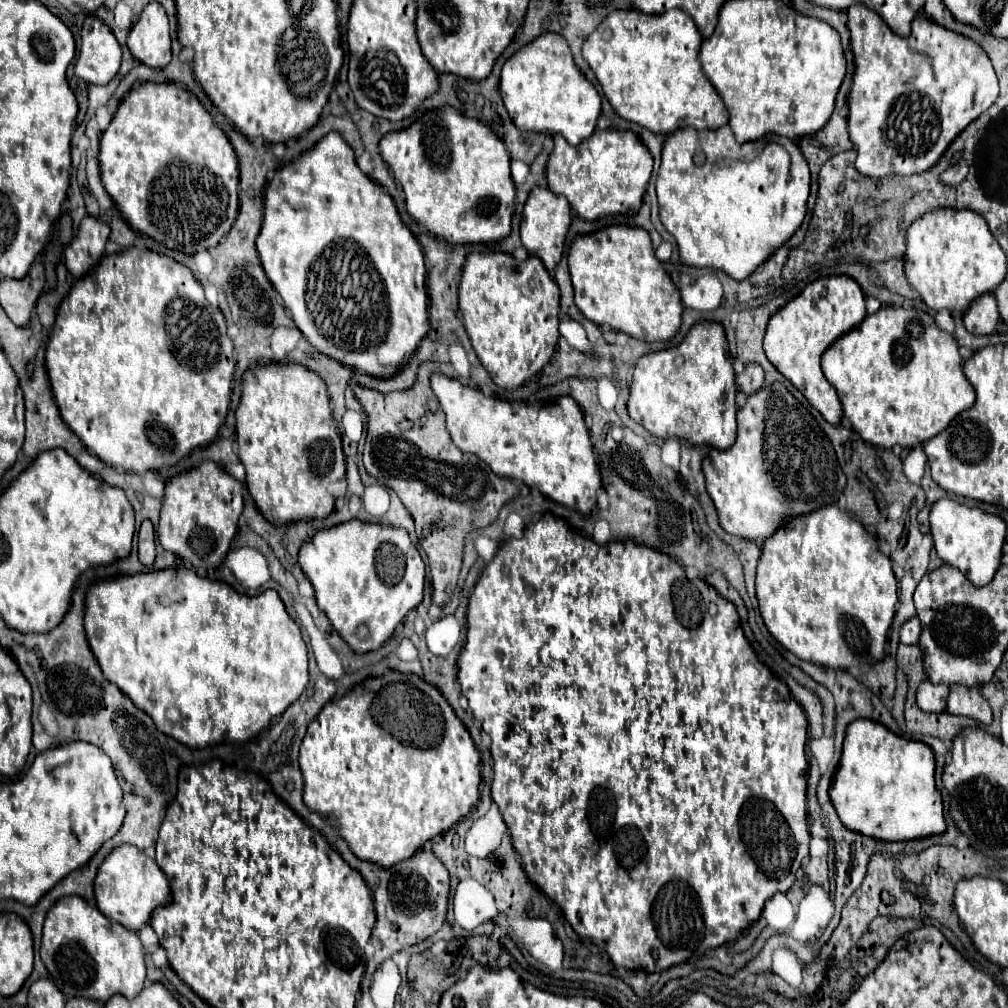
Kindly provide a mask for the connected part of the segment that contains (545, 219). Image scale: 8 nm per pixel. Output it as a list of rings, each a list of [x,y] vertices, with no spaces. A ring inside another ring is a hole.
[[[534,188],[524,204],[524,212],[522,212],[522,222],[520,222],[520,238],[524,248],[528,250],[530,256],[540,258],[546,264],[546,270],[552,272],[552,268],[556,268],[556,264],[560,262],[562,254],[564,254],[564,242],[566,242],[566,234],[568,228],[572,224],[572,212],[570,212],[570,204],[564,196],[556,196],[552,190],[548,188]]]

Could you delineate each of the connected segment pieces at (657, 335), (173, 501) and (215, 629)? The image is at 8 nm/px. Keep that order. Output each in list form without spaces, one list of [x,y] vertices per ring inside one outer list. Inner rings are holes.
[[[612,226],[596,236],[578,236],[568,254],[578,310],[598,326],[610,326],[644,342],[666,342],[682,324],[680,290],[654,256],[644,228]]]
[[[202,462],[198,468],[192,468],[190,472],[182,472],[172,482],[166,486],[166,496],[162,504],[162,514],[160,514],[160,528],[158,528],[158,538],[160,544],[168,550],[174,552],[176,556],[188,560],[194,568],[218,568],[224,560],[224,556],[230,550],[232,538],[238,528],[238,518],[242,514],[242,486],[236,482],[224,468],[220,468],[216,462]]]
[[[180,566],[180,568],[168,568],[168,570],[158,570],[158,572],[148,572],[148,574],[132,574],[132,576],[118,576],[116,580],[102,580],[96,582],[90,592],[86,594],[86,618],[84,618],[84,628],[88,636],[88,644],[100,662],[100,668],[108,680],[112,680],[130,700],[144,712],[148,712],[160,730],[178,742],[190,746],[190,748],[204,748],[212,742],[220,742],[222,738],[232,740],[232,742],[248,742],[258,732],[270,724],[274,714],[282,714],[306,688],[308,684],[308,656],[306,656],[306,644],[302,640],[298,624],[290,618],[290,614],[284,608],[284,602],[280,600],[276,590],[266,590],[258,596],[244,596],[232,590],[230,584],[218,582],[218,580],[208,580],[200,578],[192,570]],[[170,706],[176,706],[182,712],[180,722],[166,726],[166,710]]]

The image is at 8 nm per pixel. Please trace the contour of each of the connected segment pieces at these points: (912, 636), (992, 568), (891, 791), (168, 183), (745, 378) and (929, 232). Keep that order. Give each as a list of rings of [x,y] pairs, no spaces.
[[[910,618],[902,630],[900,630],[900,642],[902,644],[918,644],[918,638],[920,638],[920,620],[918,618]]]
[[[940,498],[930,508],[930,534],[938,556],[946,564],[964,572],[972,584],[984,586],[988,580],[992,580],[1002,560],[1002,546],[1006,536],[1006,524],[1000,516],[986,514],[976,506],[970,508],[966,504],[958,504],[950,498]]]
[[[854,720],[848,726],[844,738],[844,750],[834,784],[830,786],[830,798],[846,828],[876,840],[908,842],[934,834],[944,834],[946,832],[944,806],[942,806],[942,794],[938,792],[934,782],[934,770],[936,760],[928,744],[896,736],[894,732],[890,732],[888,728],[884,728],[874,720]]]
[[[144,82],[144,84],[134,86],[128,92],[128,96],[122,100],[118,112],[114,114],[108,130],[100,138],[98,160],[100,160],[104,188],[108,190],[108,194],[112,196],[112,200],[116,202],[118,210],[122,212],[122,216],[126,218],[126,222],[136,232],[146,234],[146,236],[154,238],[156,242],[166,244],[170,250],[178,250],[178,252],[184,252],[184,254],[196,254],[198,250],[214,248],[220,242],[220,238],[228,234],[228,230],[232,228],[232,224],[234,224],[234,220],[238,216],[238,206],[240,206],[238,204],[238,182],[240,182],[240,176],[238,176],[238,158],[236,158],[236,152],[234,152],[230,140],[226,138],[226,134],[218,128],[218,124],[212,120],[212,116],[206,112],[206,108],[198,102],[198,98],[190,90],[186,90],[184,86],[176,86],[174,82],[164,82],[164,84]]]
[[[748,364],[744,368],[744,374],[736,376],[736,384],[746,396],[750,396],[752,392],[758,392],[764,386],[764,372],[762,372],[762,368],[758,368],[758,364]]]
[[[938,208],[934,212],[924,214],[918,218],[906,234],[906,278],[912,288],[922,296],[928,308],[932,310],[950,310],[950,312],[966,312],[970,304],[980,298],[980,294],[994,292],[1006,276],[1006,254],[1002,252],[996,238],[990,234],[986,220],[972,212],[972,210],[952,210],[952,208]]]

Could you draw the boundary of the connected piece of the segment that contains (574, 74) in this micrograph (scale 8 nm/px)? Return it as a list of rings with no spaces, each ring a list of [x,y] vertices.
[[[546,32],[518,50],[502,68],[500,94],[512,122],[526,132],[562,134],[570,144],[586,140],[600,116],[600,94],[576,68],[562,36]]]

